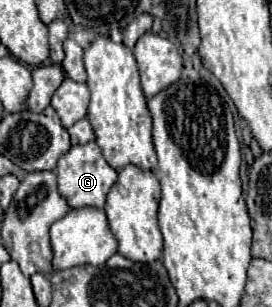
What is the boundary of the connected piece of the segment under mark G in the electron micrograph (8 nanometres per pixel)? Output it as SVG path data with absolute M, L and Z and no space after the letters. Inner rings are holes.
M89 141L87 145L75 145L71 147L57 163L57 183L59 183L59 195L67 201L71 209L83 209L83 207L103 207L107 193L111 185L117 181L117 171L107 165L107 161L101 155L101 149L95 141Z

